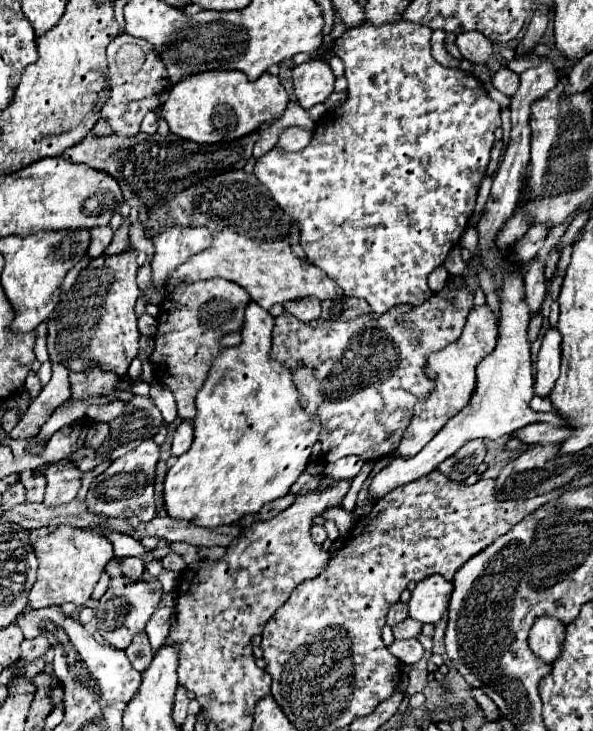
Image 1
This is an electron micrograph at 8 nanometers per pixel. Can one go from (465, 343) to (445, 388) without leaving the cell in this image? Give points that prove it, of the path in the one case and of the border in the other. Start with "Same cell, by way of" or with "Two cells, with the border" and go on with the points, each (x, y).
Same cell, by way of (452, 381)

